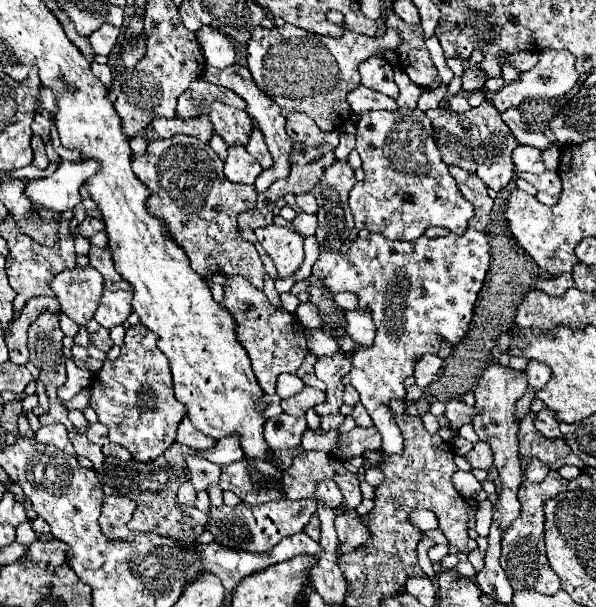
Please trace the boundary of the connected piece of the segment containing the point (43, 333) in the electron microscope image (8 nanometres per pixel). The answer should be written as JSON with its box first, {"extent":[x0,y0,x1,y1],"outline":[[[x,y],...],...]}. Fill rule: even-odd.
{"extent":[27,310,69,428],"outline":[[[45,310],[39,314],[37,320],[31,322],[27,334],[29,334],[29,354],[31,354],[31,364],[35,368],[39,368],[39,380],[43,382],[45,388],[47,388],[47,396],[49,396],[49,404],[51,404],[51,410],[49,414],[42,414],[39,416],[39,420],[42,426],[49,424],[49,422],[63,422],[67,428],[69,420],[67,420],[67,410],[59,410],[61,408],[61,400],[57,398],[57,388],[61,384],[65,384],[65,378],[67,378],[67,372],[65,372],[65,362],[67,362],[67,356],[63,354],[63,332],[57,324],[59,320],[59,312],[51,312],[51,310]]]}

